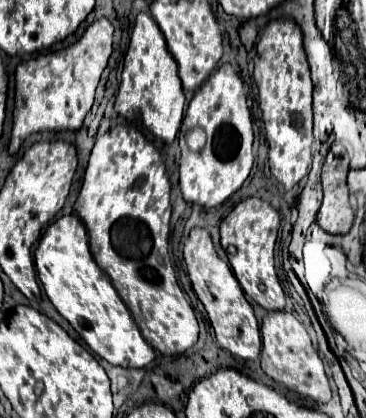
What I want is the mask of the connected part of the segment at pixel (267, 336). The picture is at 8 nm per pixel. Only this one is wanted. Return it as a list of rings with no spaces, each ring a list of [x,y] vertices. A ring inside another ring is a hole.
[[[268,312],[260,326],[262,332],[262,370],[268,378],[284,384],[286,388],[308,396],[316,402],[330,400],[330,384],[324,372],[324,362],[312,346],[312,340],[302,322],[290,312]]]

